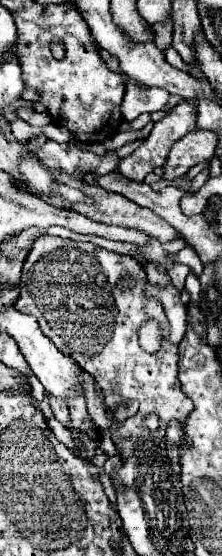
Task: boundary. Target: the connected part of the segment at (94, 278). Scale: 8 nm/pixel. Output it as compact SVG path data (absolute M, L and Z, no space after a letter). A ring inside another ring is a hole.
M40 236L34 242L34 246L24 262L22 278L20 278L20 296L16 300L16 308L20 312L32 314L38 318L42 332L56 344L56 348L60 348L66 356L72 356L72 360L76 360L76 364L84 372L94 376L108 408L112 408L120 402L130 402L130 400L140 402L140 410L130 420L126 420L122 424L112 420L110 434L112 434L112 440L114 440L122 458L128 458L134 450L134 444L144 436L144 432L140 432L140 428L144 428L142 422L148 414L156 414L160 418L158 430L150 432L148 436L164 438L168 422L176 420L182 424L186 420L188 412L192 412L192 408L194 408L192 400L182 392L180 380L176 376L178 374L178 346L174 346L166 338L164 338L160 352L156 352L156 354L148 354L138 346L138 328L142 326L142 322L146 318L156 318L158 322L162 322L162 326L168 326L168 320L166 320L166 314L164 314L160 302L144 300L144 282L146 282L146 272L144 272L142 264L130 256L120 256L120 254L108 252L108 250L88 244L88 242L64 240L58 236ZM124 274L130 276L134 282L134 286L130 290L118 288L118 282Z

